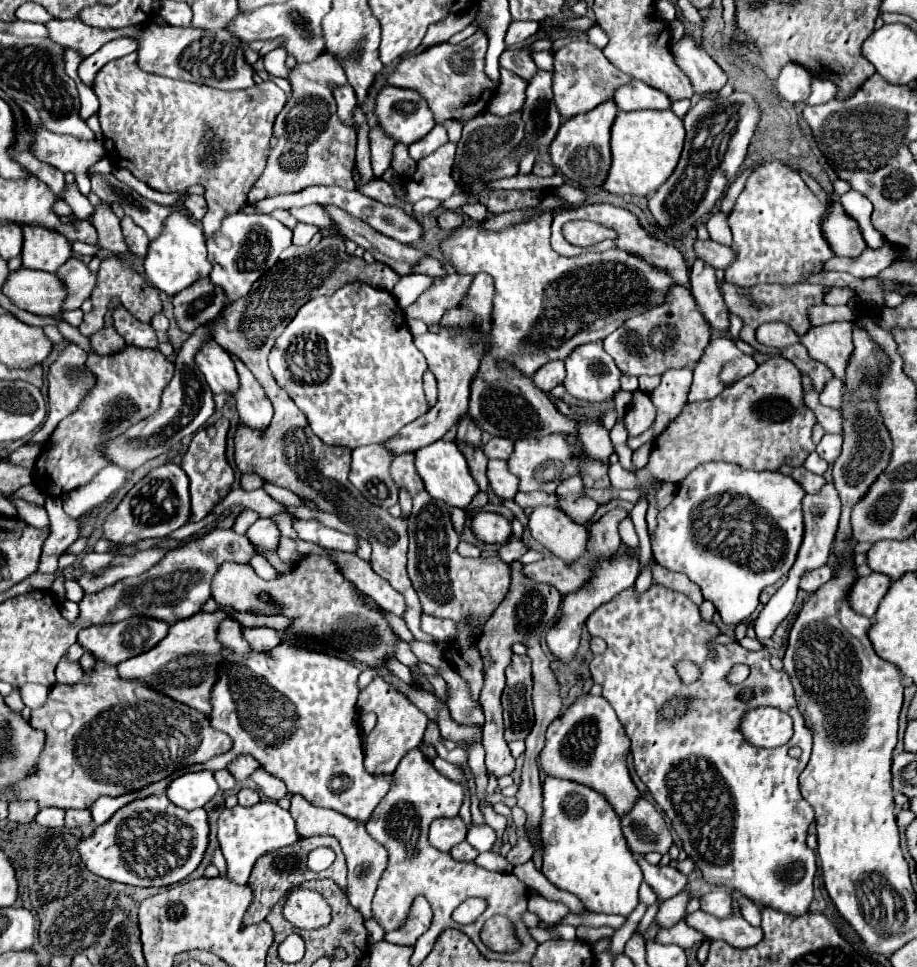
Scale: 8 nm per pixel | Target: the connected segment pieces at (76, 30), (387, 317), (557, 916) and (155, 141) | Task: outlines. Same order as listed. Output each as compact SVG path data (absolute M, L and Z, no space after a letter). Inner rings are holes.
M48 20L44 24L48 28L50 40L66 46L66 48L76 48L84 58L96 52L102 44L114 38L114 30L96 30L80 20Z
M350 282L330 296L306 302L276 338L268 362L278 386L288 392L294 404L306 414L312 432L328 446L354 450L366 444L384 444L406 424L430 410L422 388L422 374L428 368L426 358L412 342L402 308L390 292L362 282Z
M540 894L530 896L530 900L528 900L528 910L534 912L544 924L556 924L558 920L562 920L562 918L568 914L568 906L566 906L566 904L548 900L548 898L540 896Z
M132 52L132 54L126 54L118 60L112 60L108 62L106 66L102 66L102 70L96 74L96 80L94 80L94 92L100 100L100 112L98 112L98 120L100 120L100 126L102 126L102 132L104 132L104 148L106 148L106 154L108 154L108 160L118 166L118 168L128 168L138 180L146 182L150 188L158 190L158 192L186 192L186 190L192 186L192 184L202 184L204 190L206 190L206 202L208 202L208 212L206 216L202 218L202 226L204 226L204 234L206 232L216 232L220 228L220 222L232 214L232 212L238 212L240 206L246 204L246 196L250 192L250 188L254 186L254 182L260 178L260 174L264 172L264 166L266 166L266 160L268 160L268 150L270 150L270 138L272 138L272 124L276 120L276 114L284 108L284 102L286 102L286 94L274 84L274 82L264 82L260 86L252 86L252 88L246 88L246 90L234 90L234 92L224 92L224 90L216 90L216 88L210 88L210 86L204 86L204 84L192 84L192 82L182 82L182 80L170 80L170 78L162 78L162 76L156 76L156 74L150 74L150 72L144 72L140 66L138 66L138 54ZM158 132L186 132L182 136L158 136Z

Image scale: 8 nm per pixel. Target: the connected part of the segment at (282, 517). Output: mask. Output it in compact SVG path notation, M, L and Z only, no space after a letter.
M274 514L272 520L278 524L278 528L280 528L280 532L282 532L284 536L288 536L288 538L296 538L296 536L292 534L292 520L290 520L288 514Z

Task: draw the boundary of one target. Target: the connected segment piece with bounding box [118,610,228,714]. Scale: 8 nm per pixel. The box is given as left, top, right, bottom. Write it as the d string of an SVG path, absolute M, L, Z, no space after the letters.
M216 610L216 612L198 612L192 618L180 620L172 624L168 638L156 646L156 650L148 650L148 654L140 654L140 658L130 658L128 662L122 662L118 666L118 672L124 678L140 680L156 690L162 690L162 694L168 694L170 698L196 708L202 714L210 714L212 702L210 692L216 684L216 674L210 674L210 666L216 668L224 662L220 650L222 644L218 640L220 622L228 618L228 612Z

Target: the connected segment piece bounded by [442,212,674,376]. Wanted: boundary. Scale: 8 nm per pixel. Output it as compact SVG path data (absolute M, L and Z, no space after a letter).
M544 212L524 224L516 224L498 232L474 228L458 228L442 242L446 258L460 274L486 272L494 278L494 312L492 312L492 356L508 360L524 374L532 376L540 366L552 360L564 360L576 346L586 342L600 342L612 334L626 318L652 310L666 300L674 278L658 266L648 264L644 258L630 254L622 248L604 252L582 252L574 258L558 256L550 248L552 214Z

